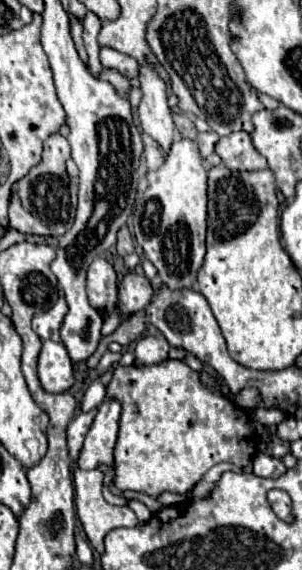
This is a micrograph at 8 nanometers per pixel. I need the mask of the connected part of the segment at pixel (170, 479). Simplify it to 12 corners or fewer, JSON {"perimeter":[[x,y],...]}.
{"perimeter":[[183,361],[119,365],[115,485],[185,495],[259,453]]}

